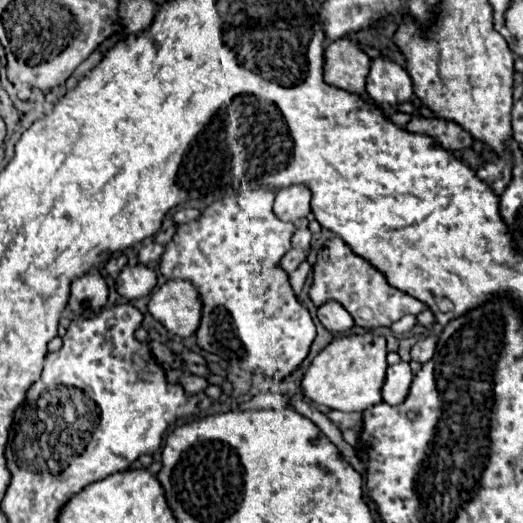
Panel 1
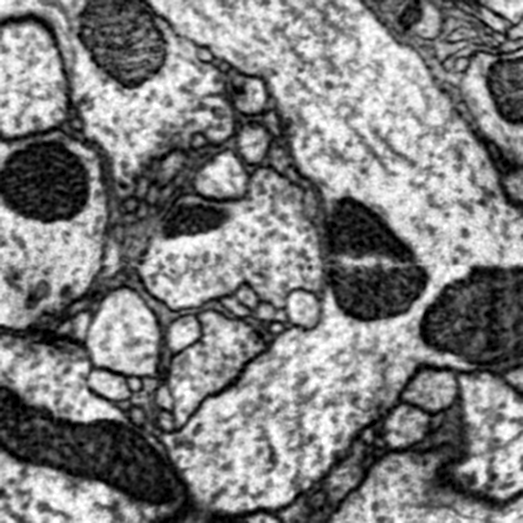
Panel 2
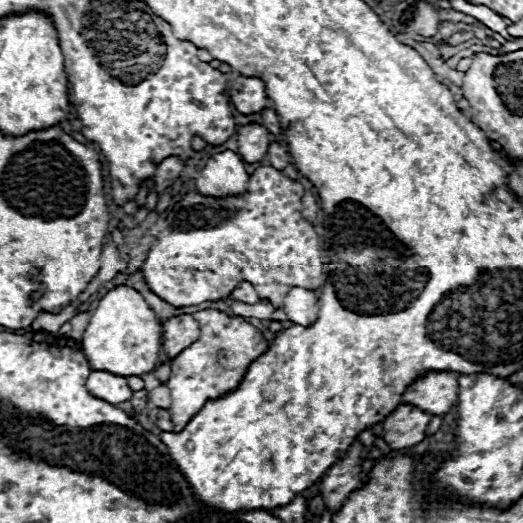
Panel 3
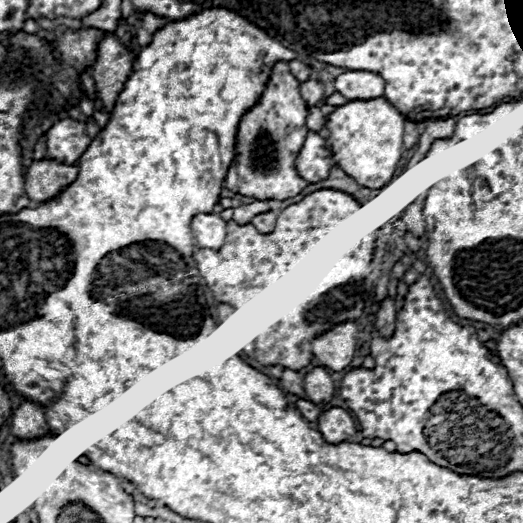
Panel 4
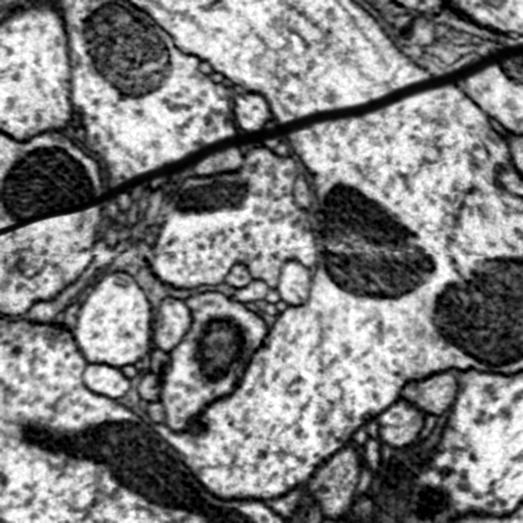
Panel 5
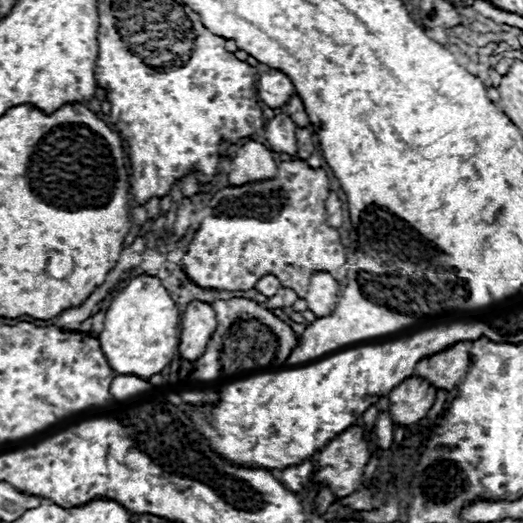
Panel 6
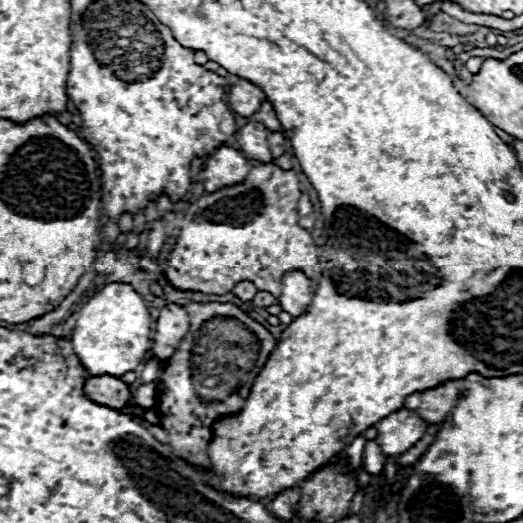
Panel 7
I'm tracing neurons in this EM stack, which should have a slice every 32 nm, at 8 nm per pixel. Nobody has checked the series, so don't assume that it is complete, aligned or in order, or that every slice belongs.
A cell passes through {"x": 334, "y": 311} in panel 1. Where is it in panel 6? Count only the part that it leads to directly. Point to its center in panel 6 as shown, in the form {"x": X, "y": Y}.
{"x": 198, "y": 325}

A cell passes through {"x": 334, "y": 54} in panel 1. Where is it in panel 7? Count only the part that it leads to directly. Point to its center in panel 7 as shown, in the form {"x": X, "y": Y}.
{"x": 433, "y": 406}

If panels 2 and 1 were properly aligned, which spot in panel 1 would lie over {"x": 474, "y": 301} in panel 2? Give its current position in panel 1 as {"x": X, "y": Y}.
{"x": 254, "y": 37}

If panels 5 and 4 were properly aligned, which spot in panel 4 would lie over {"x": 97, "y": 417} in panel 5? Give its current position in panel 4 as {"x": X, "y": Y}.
{"x": 357, "y": 47}

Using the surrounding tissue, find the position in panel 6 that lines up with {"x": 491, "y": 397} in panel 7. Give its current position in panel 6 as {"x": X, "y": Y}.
{"x": 500, "y": 363}

